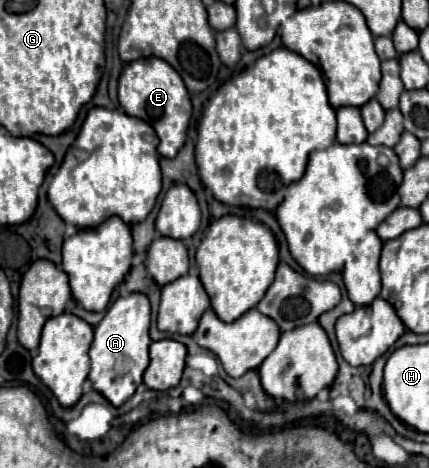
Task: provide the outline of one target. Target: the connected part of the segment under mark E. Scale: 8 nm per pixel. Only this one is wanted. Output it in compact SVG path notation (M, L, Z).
M141 57L127 63L119 77L119 103L127 115L139 117L155 129L159 137L157 151L163 157L177 155L185 143L191 117L191 99L181 75L167 61L159 57Z

